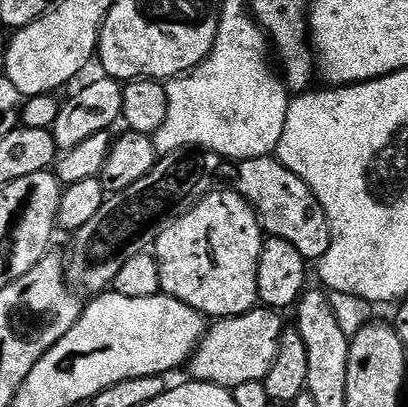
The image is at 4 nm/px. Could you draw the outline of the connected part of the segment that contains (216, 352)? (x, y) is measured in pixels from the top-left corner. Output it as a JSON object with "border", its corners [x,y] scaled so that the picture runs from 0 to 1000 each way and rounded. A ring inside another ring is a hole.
{"border":[[[635,749],[598,774],[574,774],[566,784],[520,791],[488,853],[468,870],[466,929],[483,941],[520,941],[559,956],[600,946],[600,936],[642,941],[679,887],[699,811],[699,796],[684,774],[691,771],[681,762]]]}

